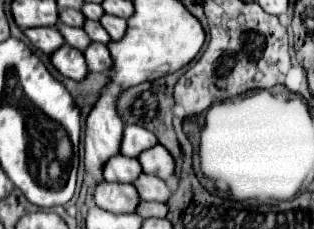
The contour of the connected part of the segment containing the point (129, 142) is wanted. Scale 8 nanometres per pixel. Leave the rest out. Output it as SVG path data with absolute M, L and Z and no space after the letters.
M125 126L121 140L121 154L137 158L141 150L153 148L153 144L157 144L157 138L149 130L143 130L141 126Z

